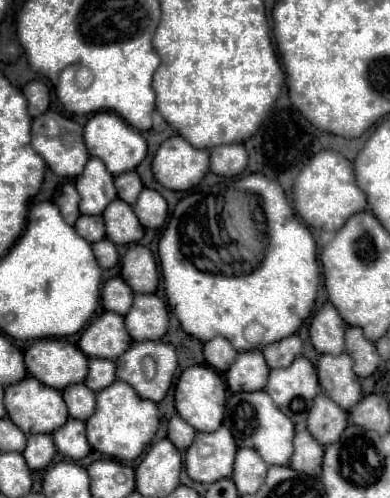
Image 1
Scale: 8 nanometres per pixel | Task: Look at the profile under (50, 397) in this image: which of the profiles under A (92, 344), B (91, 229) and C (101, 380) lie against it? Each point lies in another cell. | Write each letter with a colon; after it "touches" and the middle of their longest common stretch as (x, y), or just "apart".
A: apart
B: apart
C: apart

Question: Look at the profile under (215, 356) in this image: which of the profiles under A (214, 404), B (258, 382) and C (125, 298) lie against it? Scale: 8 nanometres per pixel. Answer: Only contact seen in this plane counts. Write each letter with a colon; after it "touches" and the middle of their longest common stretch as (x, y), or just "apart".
A: touches (212, 368)
B: touches (232, 363)
C: apart

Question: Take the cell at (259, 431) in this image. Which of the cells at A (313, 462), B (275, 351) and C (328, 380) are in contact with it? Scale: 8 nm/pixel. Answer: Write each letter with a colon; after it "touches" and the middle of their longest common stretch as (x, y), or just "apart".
A: touches (292, 446)
B: apart
C: apart

